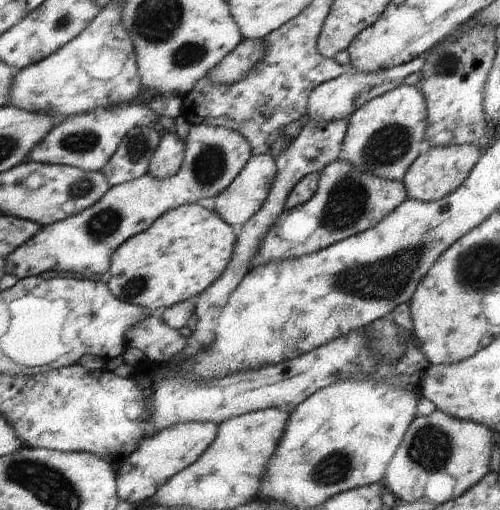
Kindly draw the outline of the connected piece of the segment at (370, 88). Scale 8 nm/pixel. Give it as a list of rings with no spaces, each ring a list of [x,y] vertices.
[[[431,48],[428,52],[417,56],[413,61],[393,66],[386,70],[377,70],[377,72],[357,72],[355,68],[351,68],[350,72],[344,73],[338,78],[329,80],[320,86],[317,86],[311,94],[307,102],[307,113],[310,120],[321,120],[321,122],[331,122],[331,120],[341,120],[351,116],[355,110],[364,106],[367,102],[378,98],[390,92],[393,88],[403,85],[403,82],[411,75],[422,71],[427,62],[427,56],[431,54]]]

